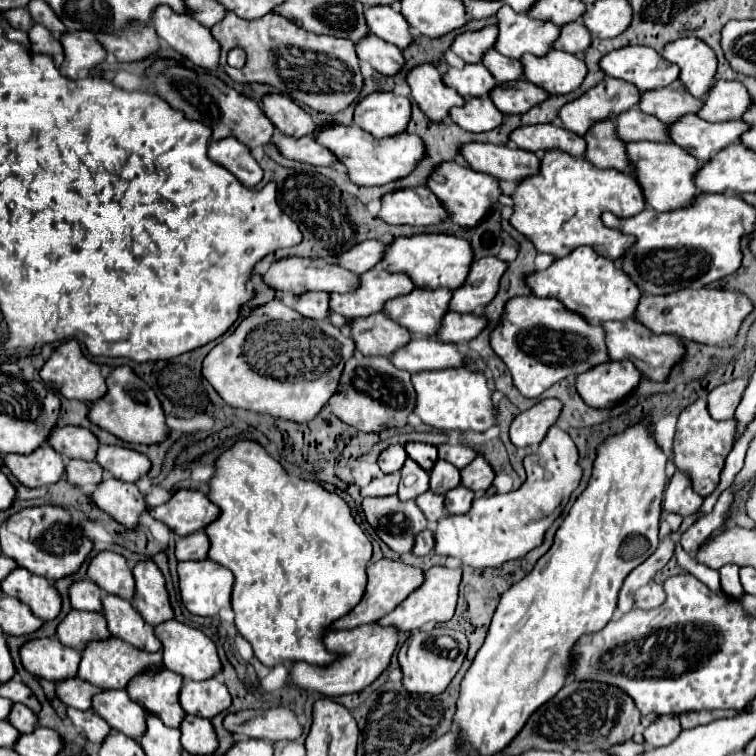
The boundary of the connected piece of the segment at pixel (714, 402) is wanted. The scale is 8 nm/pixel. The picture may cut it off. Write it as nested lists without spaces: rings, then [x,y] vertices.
[[[743,376],[743,378],[735,378],[727,384],[721,384],[721,386],[713,388],[709,392],[709,398],[707,398],[709,414],[715,420],[731,418],[735,414],[735,408],[741,402],[741,396],[743,396],[743,390],[747,388],[747,382],[749,382],[749,378]]]

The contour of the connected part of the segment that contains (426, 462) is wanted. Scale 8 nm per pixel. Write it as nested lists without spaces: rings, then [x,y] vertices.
[[[407,442],[405,444],[407,454],[425,470],[431,470],[435,460],[437,460],[437,448],[433,444],[423,444],[423,442]]]

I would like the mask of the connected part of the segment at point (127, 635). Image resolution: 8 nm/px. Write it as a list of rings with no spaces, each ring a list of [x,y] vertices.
[[[105,594],[101,598],[101,604],[103,604],[103,616],[107,620],[107,630],[111,632],[111,636],[123,638],[123,642],[139,650],[147,652],[161,650],[159,640],[153,634],[153,628],[147,622],[143,622],[143,618],[139,618],[129,600]]]

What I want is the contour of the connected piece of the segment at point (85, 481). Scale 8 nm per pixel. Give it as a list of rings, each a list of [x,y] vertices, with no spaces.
[[[69,460],[65,464],[65,474],[67,474],[67,480],[73,484],[73,486],[79,486],[79,488],[93,488],[101,482],[101,474],[103,474],[103,468],[97,466],[97,462],[87,462],[87,460]]]

